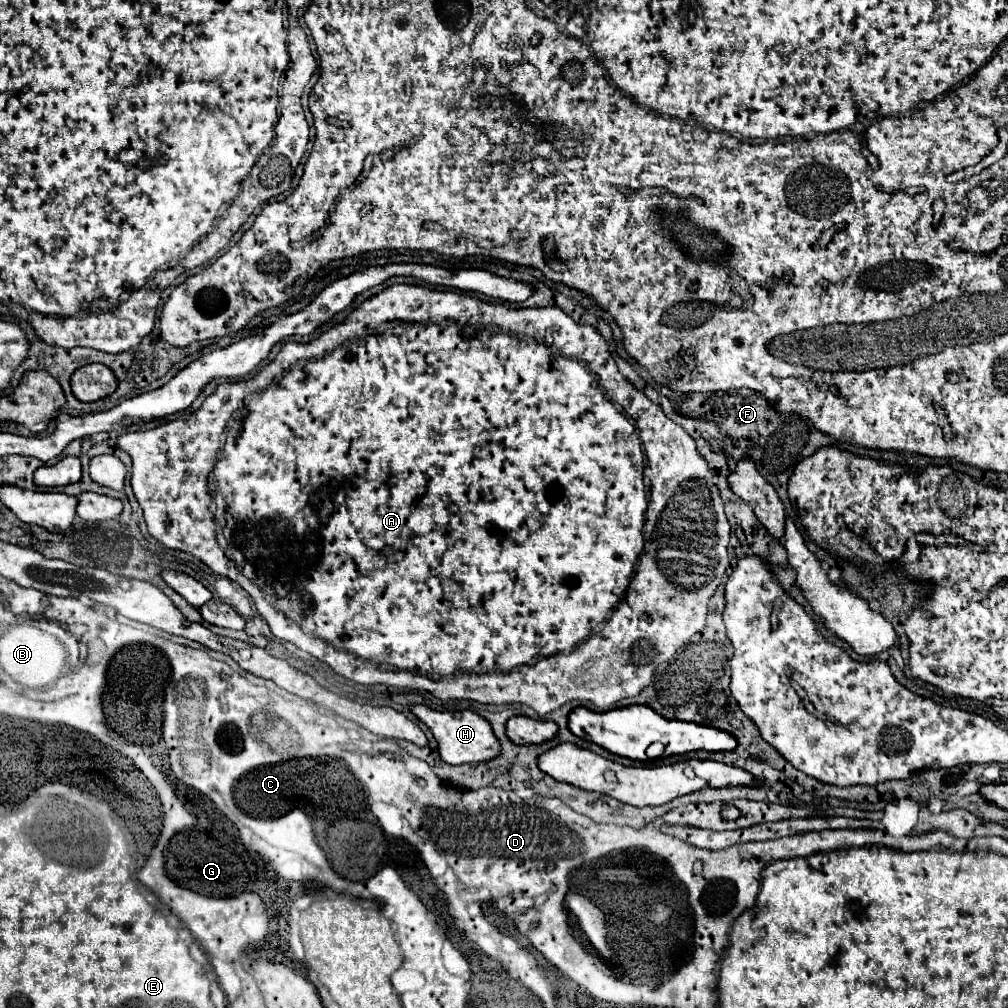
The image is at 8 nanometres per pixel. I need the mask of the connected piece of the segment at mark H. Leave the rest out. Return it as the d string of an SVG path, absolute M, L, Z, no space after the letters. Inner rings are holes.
M414 704L410 706L412 714L416 714L418 720L422 720L430 732L434 734L434 740L438 744L440 758L448 764L474 764L474 762L488 762L500 754L500 742L494 736L490 724L470 710L444 711L432 710L424 704Z

